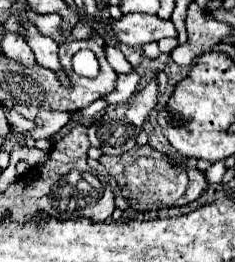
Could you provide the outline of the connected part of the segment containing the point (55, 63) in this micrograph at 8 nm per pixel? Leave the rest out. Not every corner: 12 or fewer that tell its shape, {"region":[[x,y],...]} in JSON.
{"region":[[25,22],[23,38],[41,66],[53,70],[65,86],[69,78],[59,66],[55,40]]}

